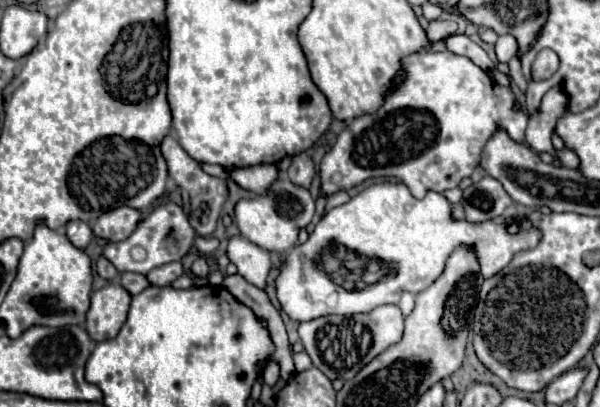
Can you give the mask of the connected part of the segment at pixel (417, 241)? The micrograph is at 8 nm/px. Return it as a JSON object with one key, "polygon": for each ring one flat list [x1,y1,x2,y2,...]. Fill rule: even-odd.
{"polygon":[[374,184,370,188,366,188,364,192,360,192,358,196,354,196,348,204,338,206,334,210,330,210,314,228,314,232,308,236,306,244,294,246,286,256,288,256,288,264,280,266,282,274,276,278,276,292,278,292,278,300,282,304,282,310,298,322,306,322,306,320,314,320,320,316,328,316,328,314,360,314,360,312,370,312,372,308,380,306,380,304,398,304,400,294,404,290,418,294,422,292,426,286,430,286,444,270,446,266,446,258,450,258,450,254,462,246,474,246,474,254,478,258,480,264,480,274,484,278,492,278,494,274,498,274,498,270,502,270,504,266,510,264,510,258,514,258,514,254,534,248,538,244,538,238,542,238,540,230,524,216,516,216,518,218,518,232,510,234,506,230,504,222,468,222,466,218,456,220,452,218,452,206,450,202,436,192,428,192,422,200,416,200,410,190,404,184],[378,258,382,262,386,262,390,266,388,272,380,272,376,274,376,280,370,282,370,278,366,278,366,274,372,268,372,260]]}

